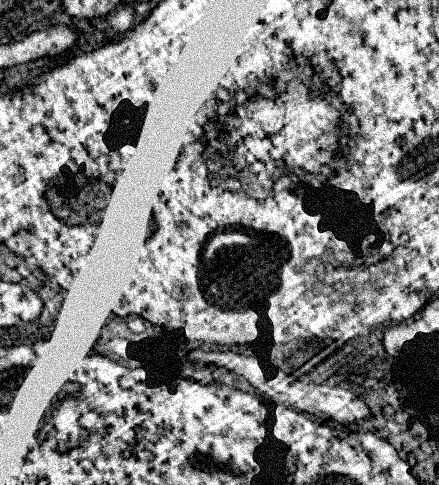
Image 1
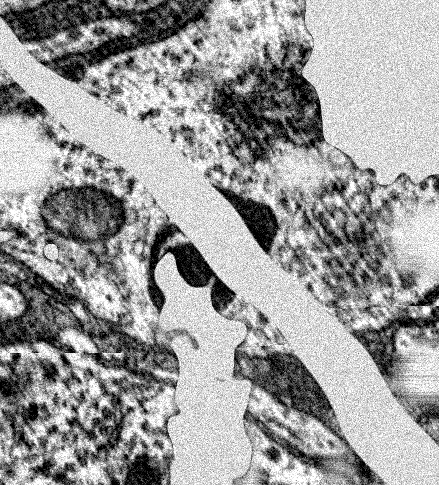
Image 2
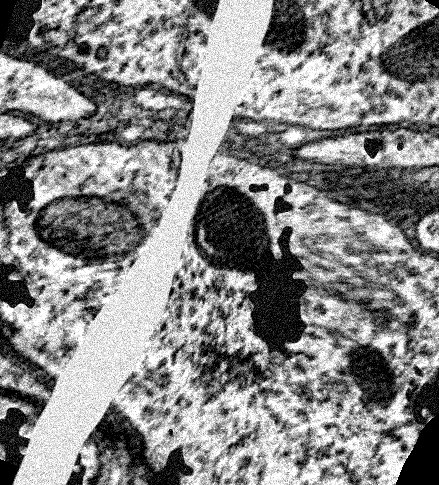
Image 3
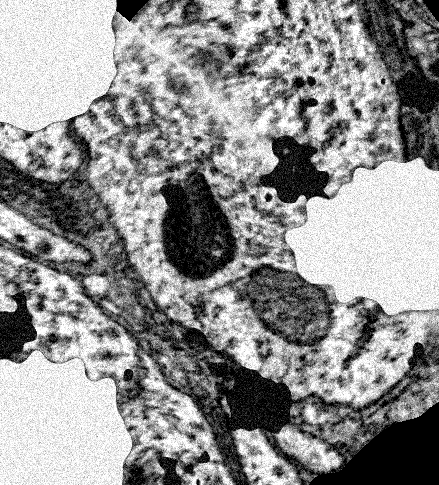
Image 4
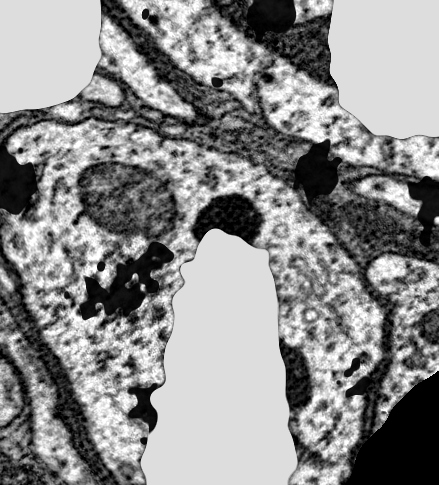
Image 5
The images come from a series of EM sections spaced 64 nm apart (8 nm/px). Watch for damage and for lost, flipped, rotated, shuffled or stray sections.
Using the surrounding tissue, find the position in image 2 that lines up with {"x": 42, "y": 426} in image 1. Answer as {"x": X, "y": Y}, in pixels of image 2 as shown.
{"x": 20, "y": 422}

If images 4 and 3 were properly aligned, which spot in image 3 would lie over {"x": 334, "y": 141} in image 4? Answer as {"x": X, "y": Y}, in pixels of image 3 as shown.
{"x": 219, "y": 403}

